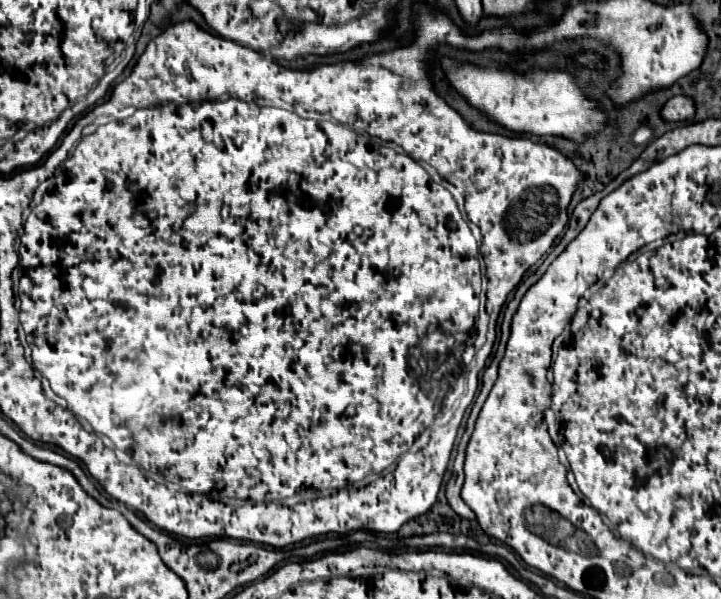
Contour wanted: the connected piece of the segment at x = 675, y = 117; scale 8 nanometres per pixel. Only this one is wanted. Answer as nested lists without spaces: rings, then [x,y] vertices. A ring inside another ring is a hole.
[[[676,95],[672,99],[668,99],[660,111],[664,121],[676,123],[676,121],[690,121],[694,117],[694,105],[688,97]]]

